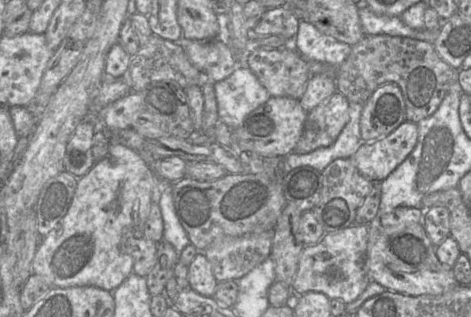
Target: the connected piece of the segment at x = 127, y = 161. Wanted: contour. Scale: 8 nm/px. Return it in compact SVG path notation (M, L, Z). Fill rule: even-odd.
M111 142L109 152L105 158L97 161L94 166L82 177L78 178L78 184L73 196L71 205L66 215L62 218L58 226L52 230L47 236L43 237L43 241L38 246L34 260L32 262L32 271L35 274L46 277L53 287L74 287L74 286L94 286L110 292L113 292L132 272L134 259L132 255L124 253L122 247L126 240L130 237L144 237L144 226L148 218L151 205L156 200L157 194L157 175L152 168L142 159L136 151L118 143Z

